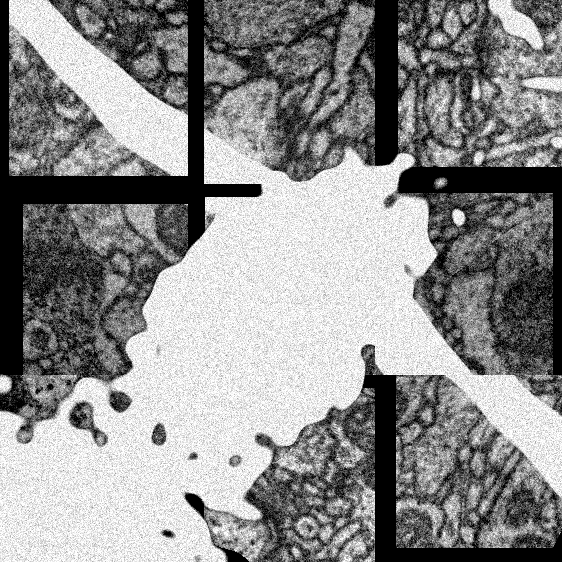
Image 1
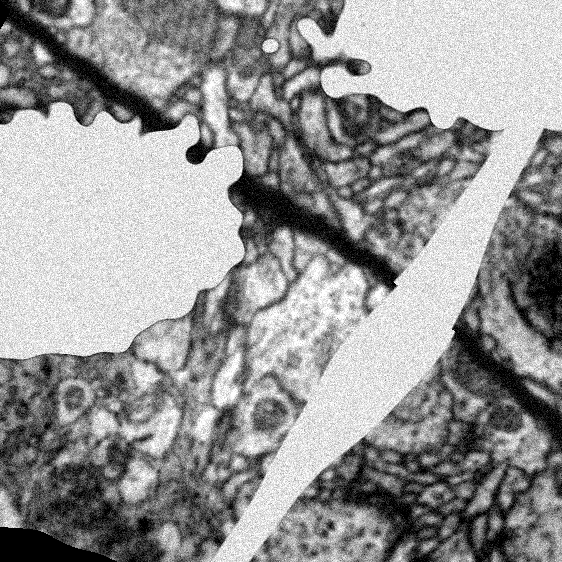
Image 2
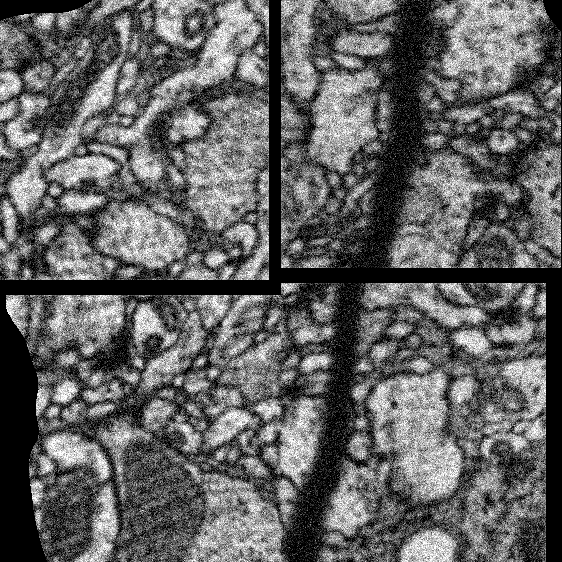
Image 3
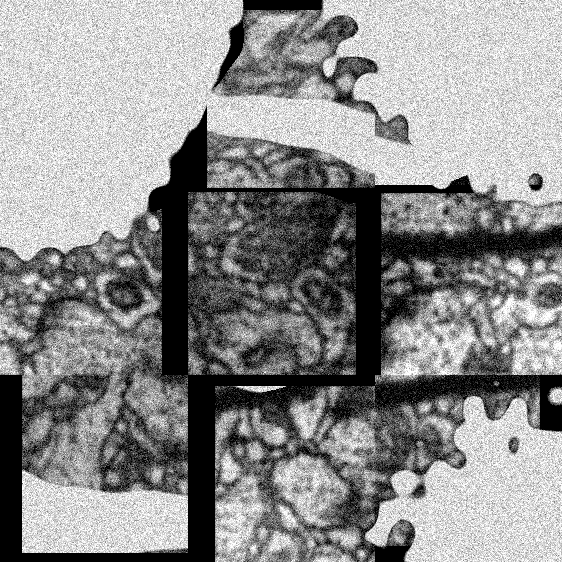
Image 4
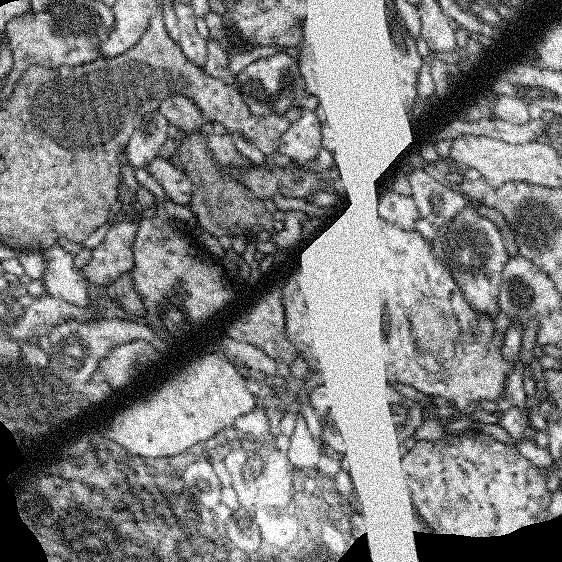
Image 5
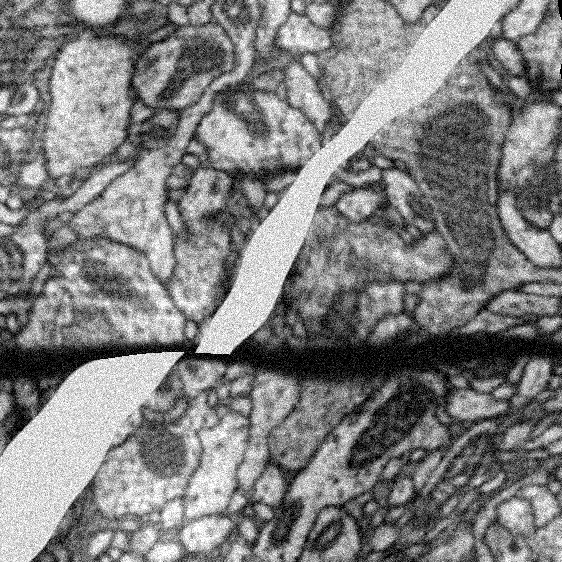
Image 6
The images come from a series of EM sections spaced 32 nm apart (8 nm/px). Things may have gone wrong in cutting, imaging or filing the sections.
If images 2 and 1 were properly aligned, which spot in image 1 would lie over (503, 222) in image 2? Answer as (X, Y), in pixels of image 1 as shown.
(548, 226)

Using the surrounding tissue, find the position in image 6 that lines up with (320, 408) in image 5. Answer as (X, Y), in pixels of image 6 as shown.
(21, 240)

